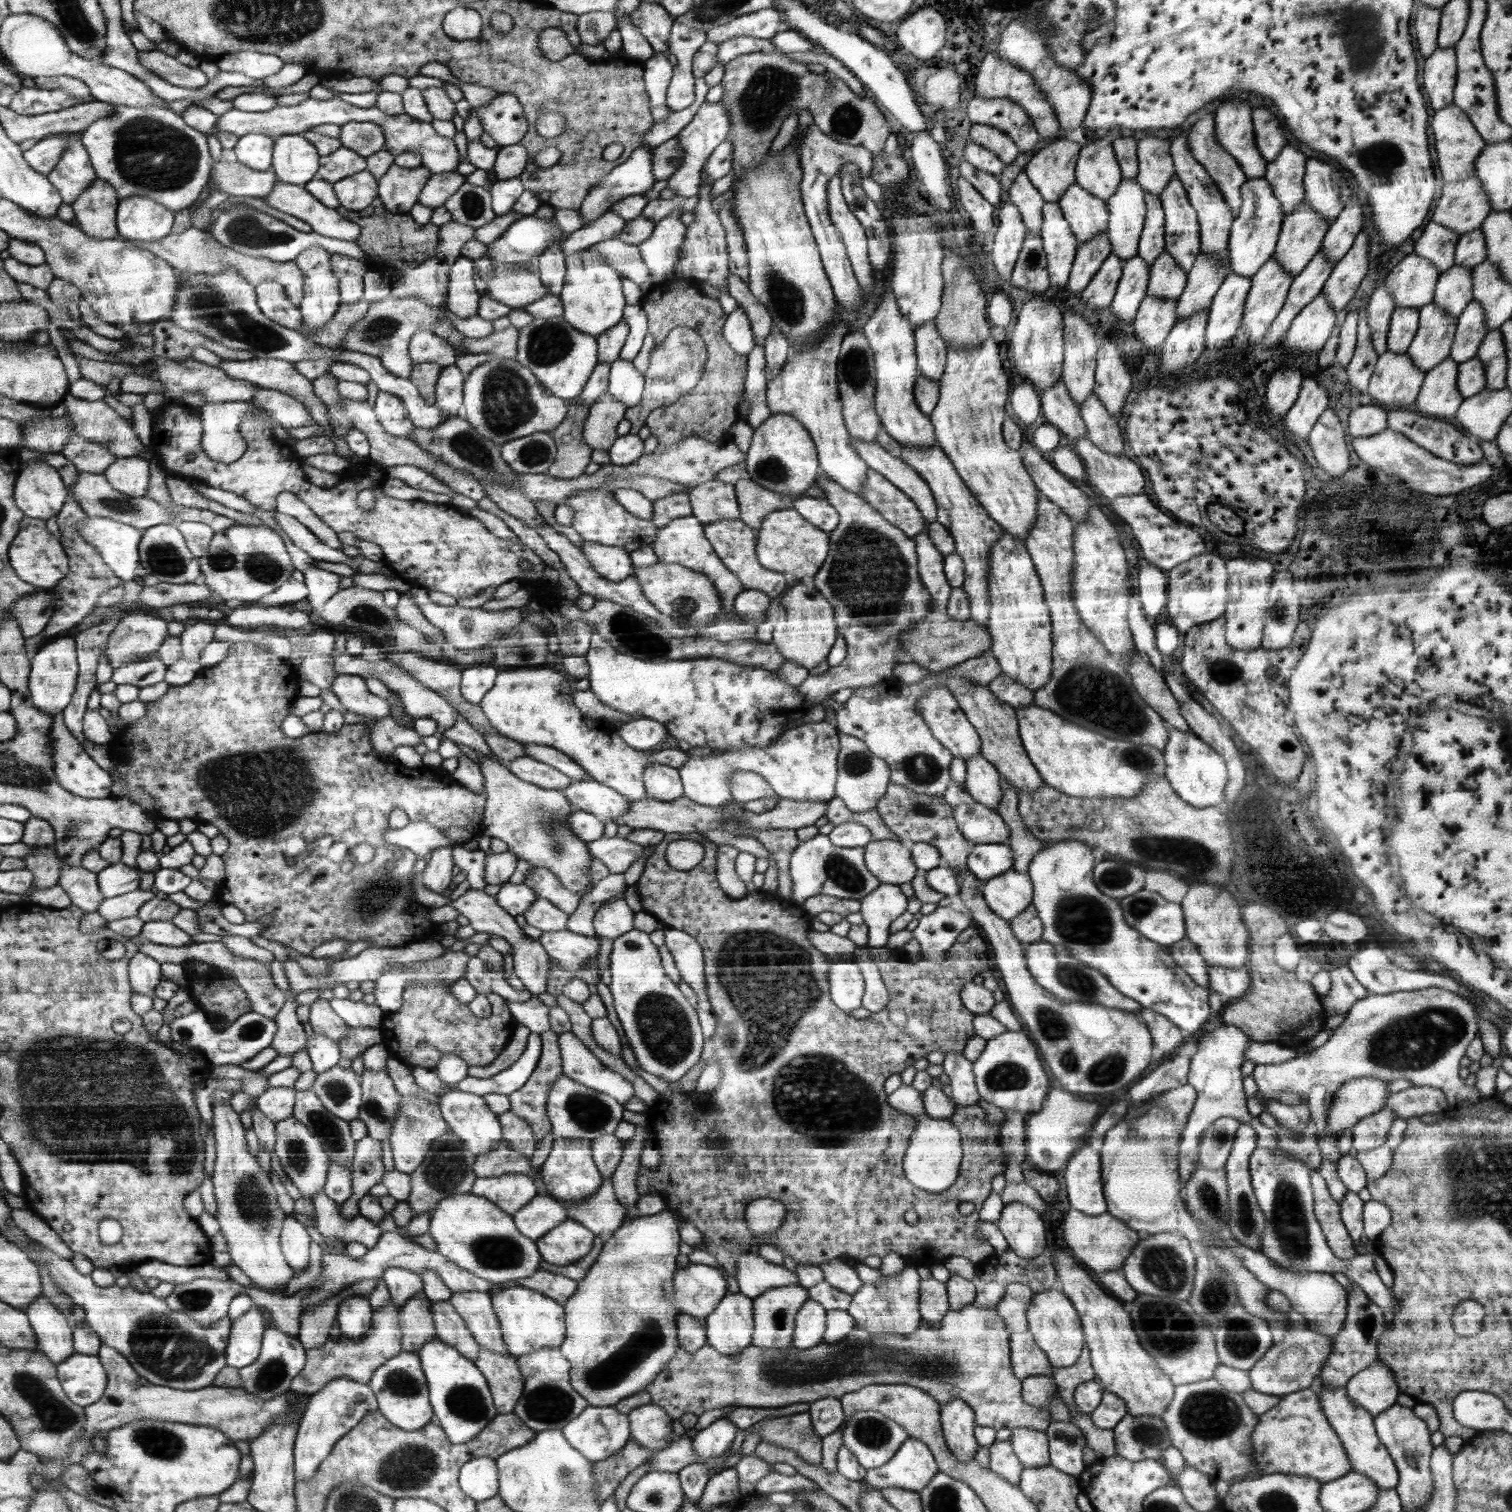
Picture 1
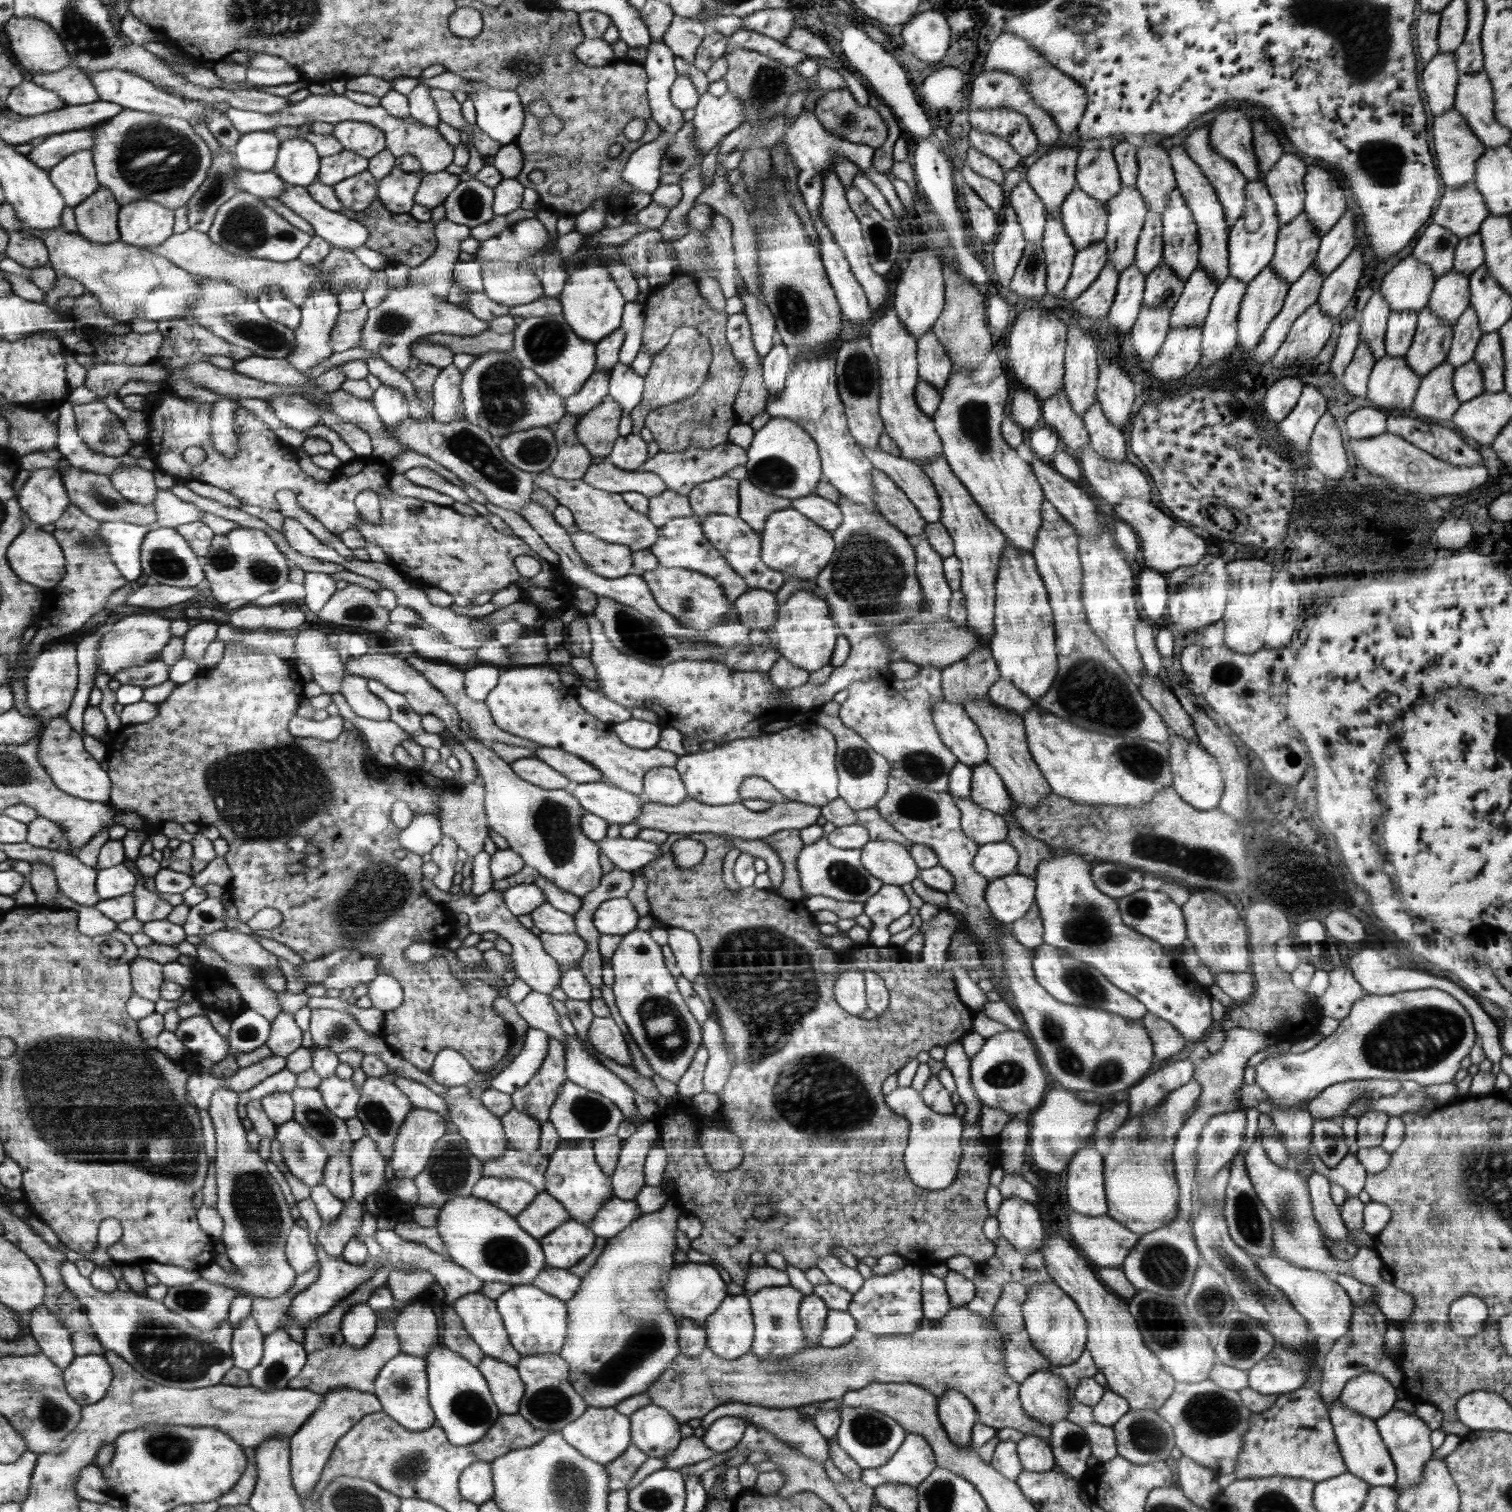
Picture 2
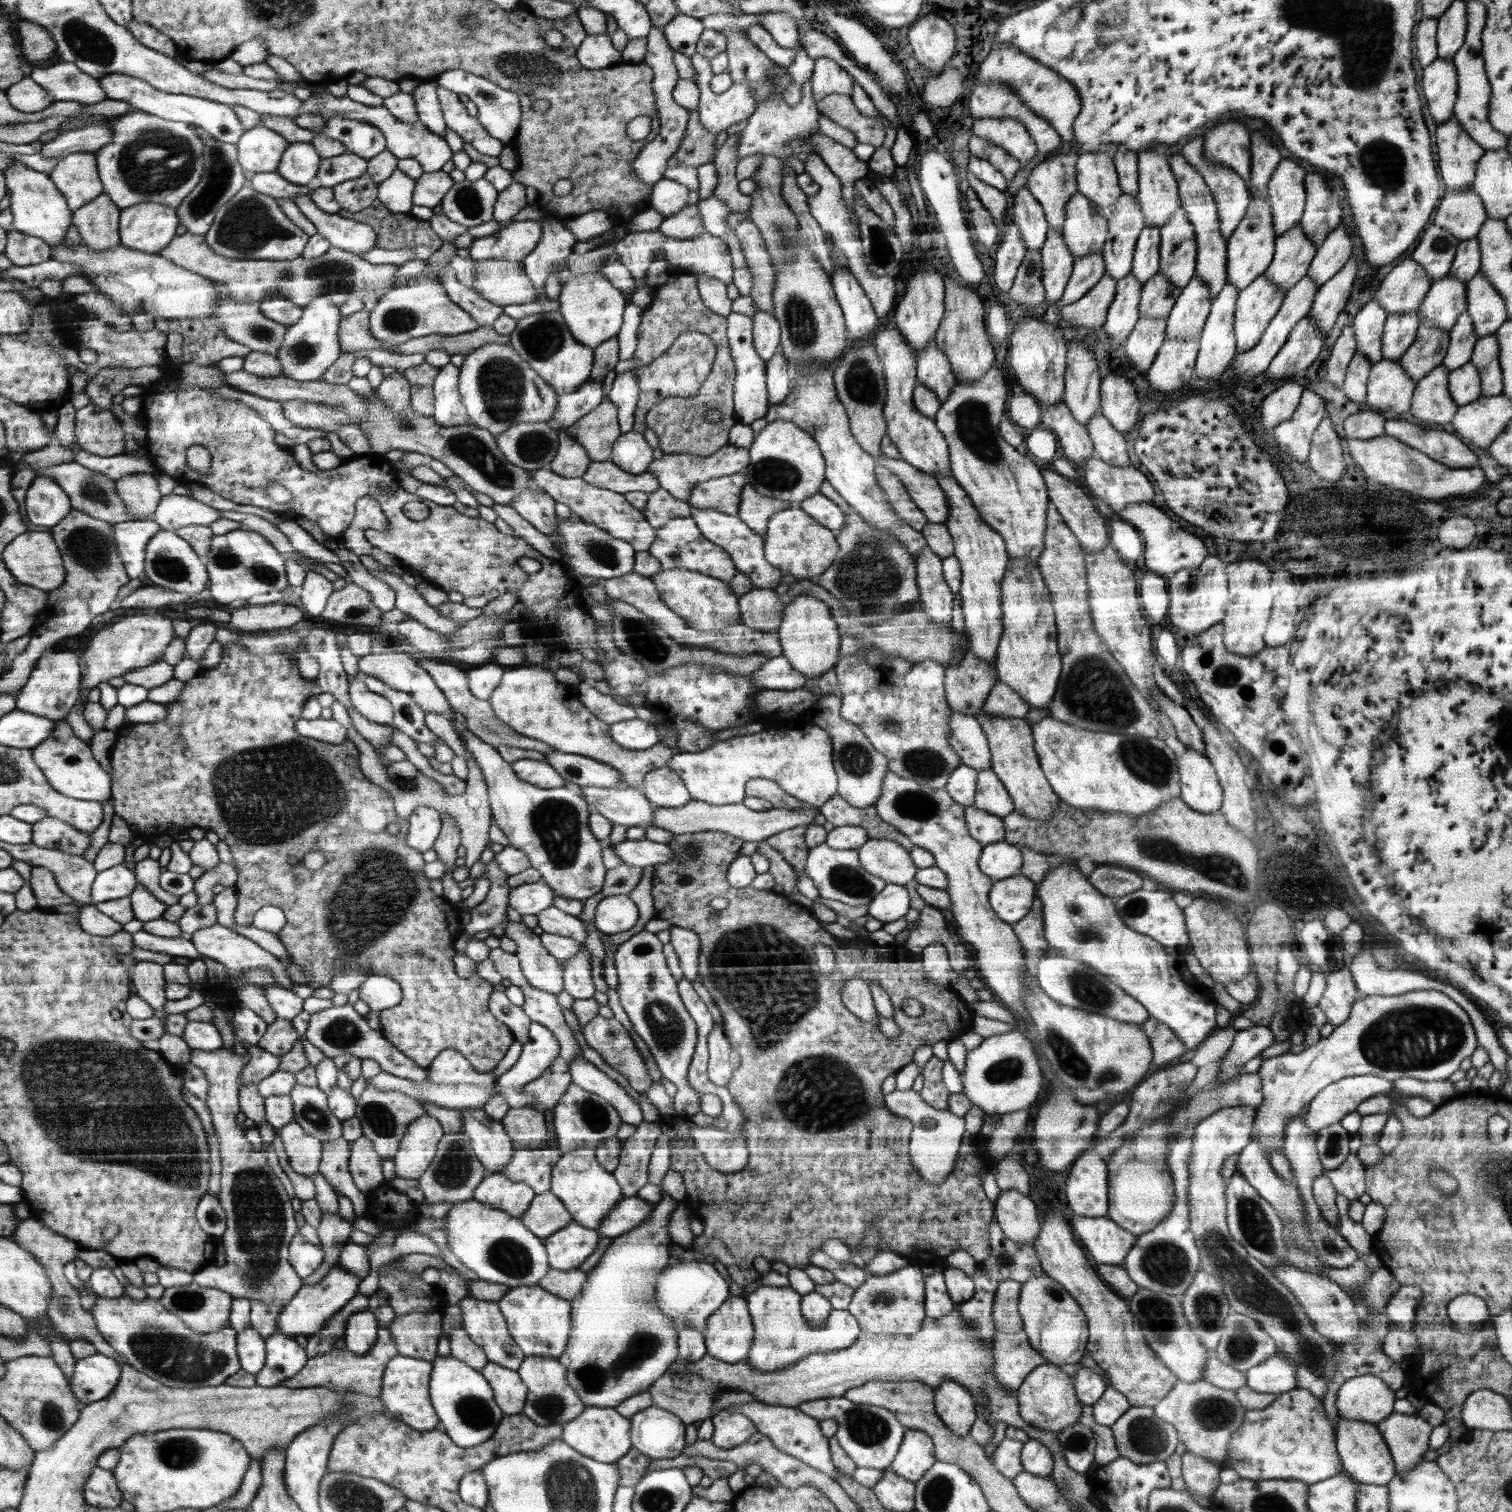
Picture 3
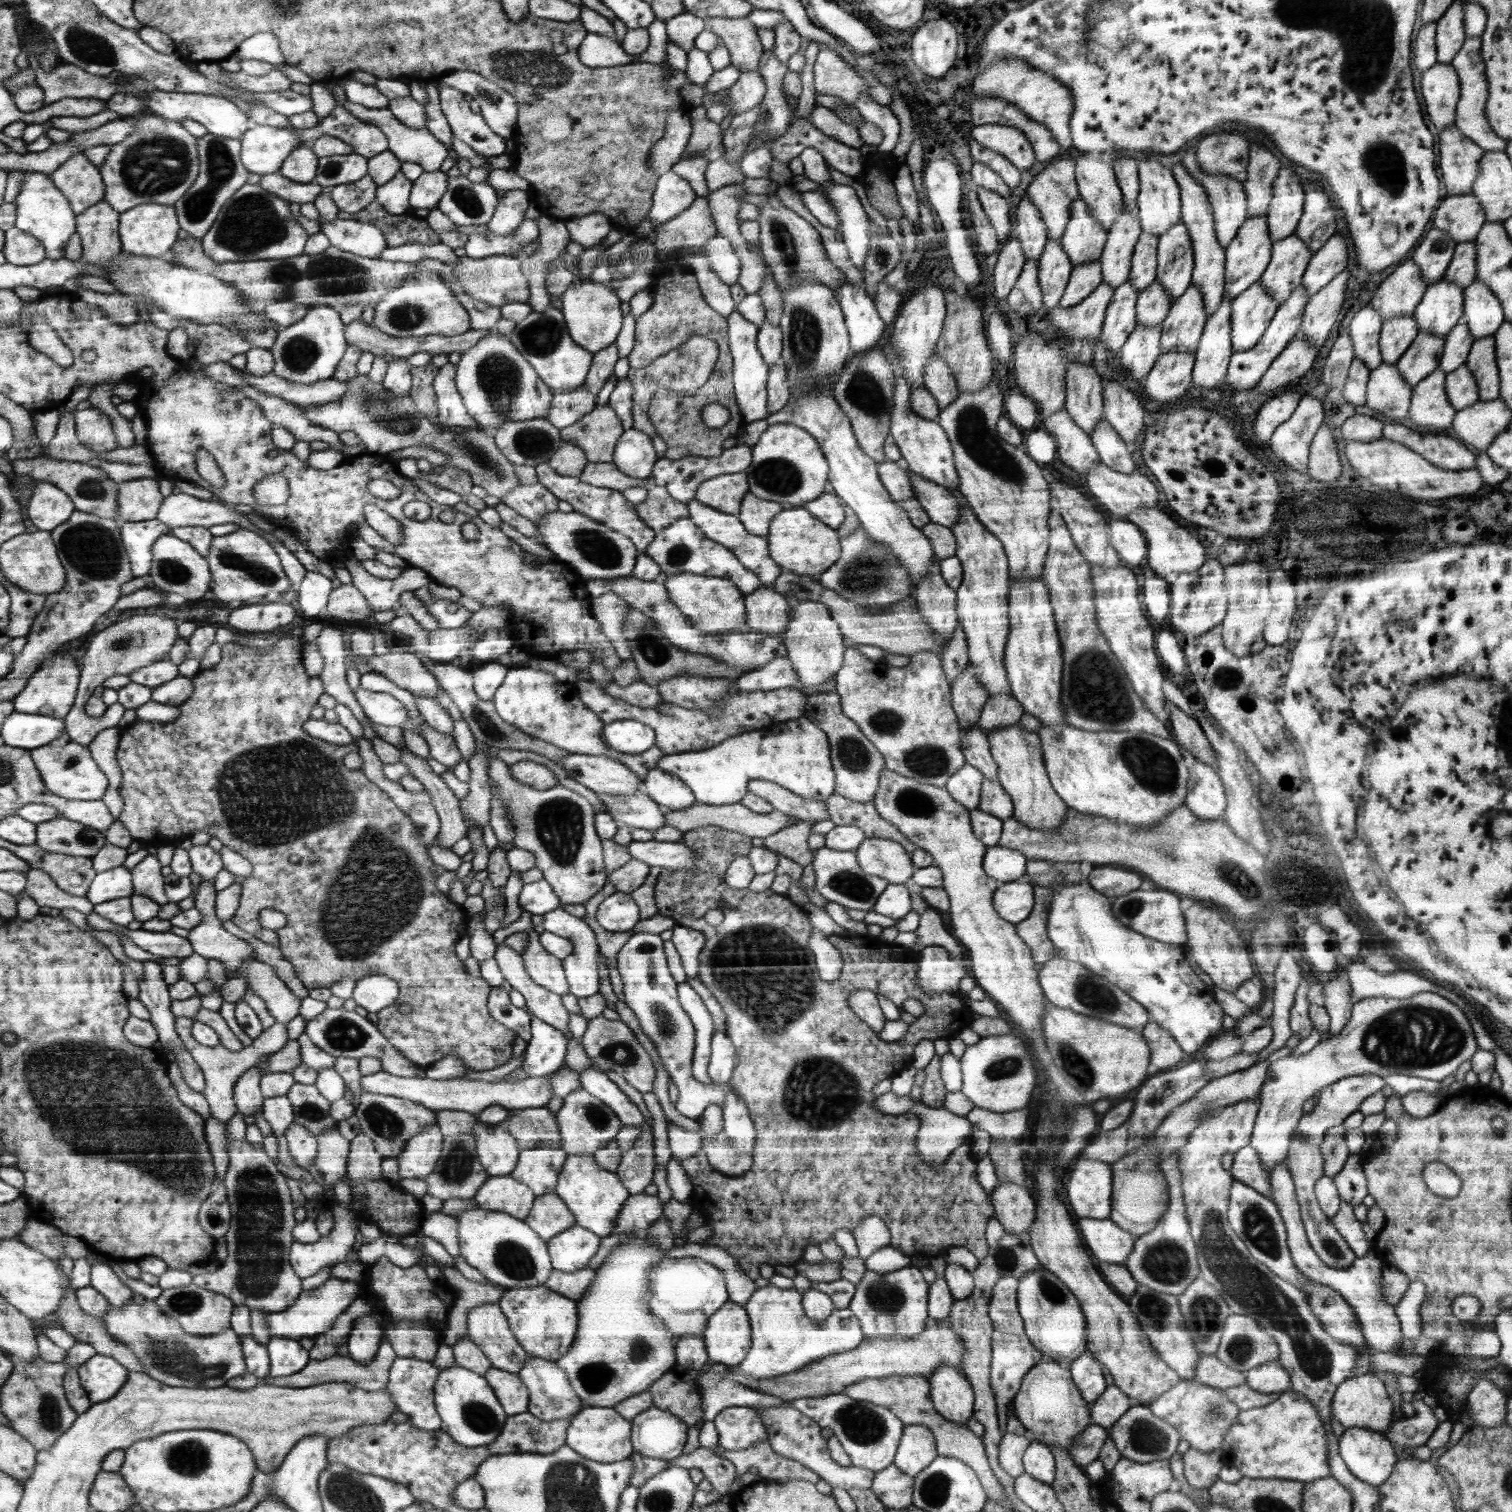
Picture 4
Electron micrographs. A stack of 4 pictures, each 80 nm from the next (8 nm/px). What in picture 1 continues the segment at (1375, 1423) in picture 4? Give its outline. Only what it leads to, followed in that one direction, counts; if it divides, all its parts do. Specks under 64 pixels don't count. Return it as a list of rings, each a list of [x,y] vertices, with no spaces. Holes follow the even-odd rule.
[[[1380,1360],[1374,1361],[1368,1368],[1352,1376],[1352,1379],[1346,1384],[1345,1390],[1354,1402],[1365,1408],[1372,1416],[1376,1416],[1397,1404],[1396,1398],[1401,1394],[1393,1376],[1393,1371],[1384,1361]]]

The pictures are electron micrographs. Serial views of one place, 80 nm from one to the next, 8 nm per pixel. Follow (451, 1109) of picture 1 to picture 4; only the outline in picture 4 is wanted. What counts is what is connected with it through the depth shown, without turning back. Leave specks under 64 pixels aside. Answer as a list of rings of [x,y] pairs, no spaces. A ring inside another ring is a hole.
[[[476,1120],[471,1133],[476,1136],[479,1160],[490,1176],[510,1175],[515,1170],[522,1150],[504,1125],[488,1126]]]

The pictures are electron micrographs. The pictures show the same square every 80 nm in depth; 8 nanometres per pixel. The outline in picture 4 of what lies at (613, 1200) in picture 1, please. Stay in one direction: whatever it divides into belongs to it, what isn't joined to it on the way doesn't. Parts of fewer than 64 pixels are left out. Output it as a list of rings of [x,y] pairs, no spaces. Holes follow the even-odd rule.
[[[644,1192],[630,1195],[626,1204],[624,1204],[624,1208],[622,1208],[622,1212],[620,1212],[618,1223],[615,1224],[614,1234],[650,1228],[654,1221],[663,1216],[663,1206],[663,1201],[657,1195],[646,1195]]]

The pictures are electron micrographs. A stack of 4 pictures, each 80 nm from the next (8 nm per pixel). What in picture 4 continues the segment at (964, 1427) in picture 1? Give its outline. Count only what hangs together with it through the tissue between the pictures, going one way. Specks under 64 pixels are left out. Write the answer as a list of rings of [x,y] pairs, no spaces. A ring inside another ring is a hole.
[[[942,1365],[928,1380],[935,1408],[948,1420],[966,1425],[975,1414],[975,1392],[964,1372]]]

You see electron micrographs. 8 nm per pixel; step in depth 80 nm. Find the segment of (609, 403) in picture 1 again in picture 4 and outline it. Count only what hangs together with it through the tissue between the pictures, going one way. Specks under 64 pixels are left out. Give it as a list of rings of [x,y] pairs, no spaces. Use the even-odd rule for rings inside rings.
[[[597,405],[594,410],[588,412],[583,418],[580,418],[580,421],[559,430],[559,433],[562,434],[562,442],[570,442],[579,445],[586,453],[587,460],[592,463],[612,461],[615,456],[615,447],[624,432],[622,422],[615,414],[615,410],[609,405]]]

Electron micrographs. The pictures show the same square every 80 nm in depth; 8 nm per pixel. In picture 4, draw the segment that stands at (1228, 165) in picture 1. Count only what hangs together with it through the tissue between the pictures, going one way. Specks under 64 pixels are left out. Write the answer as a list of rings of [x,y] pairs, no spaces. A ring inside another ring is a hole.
[[[1190,146],[1186,150],[1184,158],[1181,160],[1181,164],[1186,168],[1186,172],[1194,180],[1197,180],[1197,183],[1200,183],[1206,194],[1208,195],[1208,202],[1213,208],[1213,217],[1214,217],[1214,228],[1216,233],[1216,238],[1220,243],[1222,248],[1226,248],[1231,242],[1236,232],[1239,231],[1239,228],[1244,224],[1244,221],[1247,219],[1247,196],[1243,187],[1243,183],[1233,179],[1229,176],[1222,175],[1209,175],[1200,170],[1197,161],[1197,148],[1196,146]]]

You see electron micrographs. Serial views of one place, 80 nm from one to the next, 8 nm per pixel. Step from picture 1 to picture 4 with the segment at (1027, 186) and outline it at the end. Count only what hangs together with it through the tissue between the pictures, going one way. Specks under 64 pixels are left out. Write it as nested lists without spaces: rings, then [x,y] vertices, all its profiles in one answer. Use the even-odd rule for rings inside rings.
[[[1028,195],[1022,197],[1015,210],[1015,216],[1015,235],[1021,242],[1025,258],[1039,260],[1049,238],[1040,211]]]

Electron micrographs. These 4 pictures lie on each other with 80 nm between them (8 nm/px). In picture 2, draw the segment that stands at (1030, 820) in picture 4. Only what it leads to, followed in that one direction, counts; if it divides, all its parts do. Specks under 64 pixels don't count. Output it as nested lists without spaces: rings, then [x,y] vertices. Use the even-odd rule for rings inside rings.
[[[987,694],[979,699],[964,701],[963,707],[967,715],[976,723],[986,741],[987,763],[1000,775],[1016,806],[1035,807],[1035,804],[1039,803],[1039,800],[1052,790],[1029,751],[1021,715],[1004,707],[996,706]]]

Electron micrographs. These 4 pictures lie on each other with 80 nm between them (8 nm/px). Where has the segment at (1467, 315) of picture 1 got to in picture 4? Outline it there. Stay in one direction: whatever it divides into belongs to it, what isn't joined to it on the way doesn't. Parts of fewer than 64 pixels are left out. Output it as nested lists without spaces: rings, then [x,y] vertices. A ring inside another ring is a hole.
[[[1459,318],[1458,324],[1448,334],[1445,334],[1445,347],[1439,368],[1446,374],[1465,365],[1471,346],[1474,344],[1465,318]]]

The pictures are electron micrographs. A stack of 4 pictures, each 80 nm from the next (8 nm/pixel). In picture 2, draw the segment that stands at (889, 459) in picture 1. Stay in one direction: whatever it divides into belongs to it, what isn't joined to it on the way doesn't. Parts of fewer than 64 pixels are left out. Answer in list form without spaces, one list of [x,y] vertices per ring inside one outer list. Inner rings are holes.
[[[860,446],[864,449],[864,453],[872,460],[875,469],[881,470],[882,472],[886,472],[888,476],[891,477],[892,480],[895,481],[896,484],[899,485],[901,489],[907,496],[910,498],[911,502],[916,506],[916,509],[919,510],[919,513],[922,514],[924,520],[927,520],[928,523],[935,523],[941,519],[943,514],[943,502],[941,497],[939,496],[938,489],[935,488],[931,477],[929,477],[924,471],[924,469],[920,466],[920,464],[916,464],[915,461],[911,461],[905,459],[902,456],[896,456],[892,453],[886,452],[885,450],[880,449],[879,447],[876,448],[864,448],[864,446]]]

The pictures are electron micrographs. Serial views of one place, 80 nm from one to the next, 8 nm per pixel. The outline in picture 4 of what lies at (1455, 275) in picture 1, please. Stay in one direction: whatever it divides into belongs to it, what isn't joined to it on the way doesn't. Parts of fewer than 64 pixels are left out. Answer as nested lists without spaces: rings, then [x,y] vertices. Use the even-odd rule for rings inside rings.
[[[1443,278],[1437,283],[1427,285],[1412,316],[1420,331],[1445,336],[1463,316],[1463,302],[1463,287]]]

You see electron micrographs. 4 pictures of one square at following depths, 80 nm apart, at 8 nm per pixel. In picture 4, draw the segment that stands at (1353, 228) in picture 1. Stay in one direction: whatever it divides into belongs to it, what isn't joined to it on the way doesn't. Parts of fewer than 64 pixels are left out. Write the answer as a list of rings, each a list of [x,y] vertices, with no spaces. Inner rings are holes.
[[[1334,234],[1312,255],[1301,280],[1309,298],[1346,268],[1347,247],[1344,237]]]

